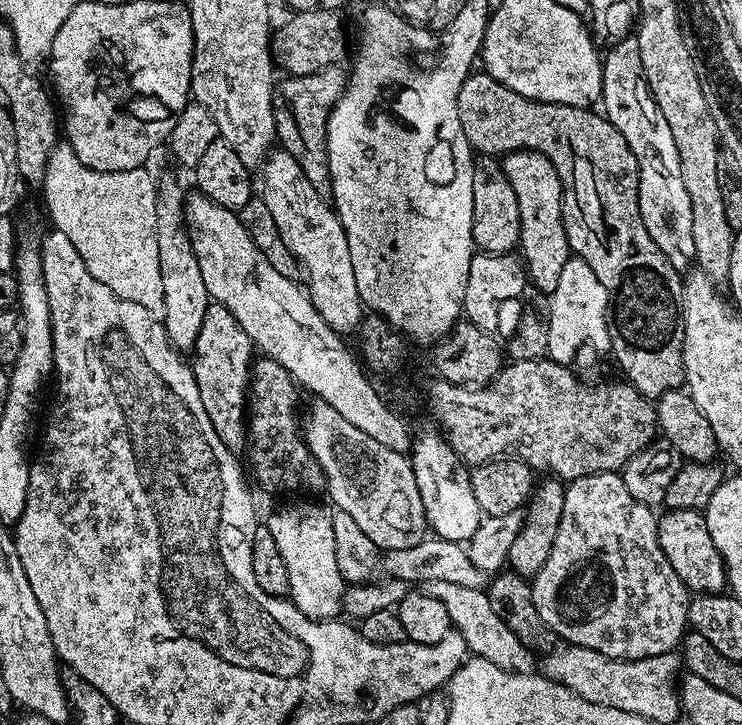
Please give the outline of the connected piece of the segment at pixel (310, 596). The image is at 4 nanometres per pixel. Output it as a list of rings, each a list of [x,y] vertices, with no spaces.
[[[288,504],[266,520],[266,527],[274,534],[274,542],[278,542],[278,550],[286,561],[286,571],[290,573],[290,599],[296,608],[312,620],[339,617],[346,585],[334,555],[332,512],[316,504]]]

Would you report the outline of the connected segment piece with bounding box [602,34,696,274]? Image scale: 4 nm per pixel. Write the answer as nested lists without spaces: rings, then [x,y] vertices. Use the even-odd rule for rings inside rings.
[[[628,34],[625,40],[620,40],[602,56],[604,65],[604,81],[602,82],[603,115],[626,138],[634,158],[638,162],[640,171],[640,185],[638,186],[638,206],[642,214],[642,222],[646,222],[646,230],[650,238],[654,238],[654,246],[666,254],[670,266],[684,274],[693,267],[696,251],[694,250],[694,214],[690,210],[690,194],[686,194],[686,182],[682,180],[682,162],[678,158],[678,146],[674,146],[674,134],[670,134],[670,125],[666,118],[662,118],[662,110],[654,102],[651,90],[644,77],[642,66],[642,50],[638,50],[635,35]]]

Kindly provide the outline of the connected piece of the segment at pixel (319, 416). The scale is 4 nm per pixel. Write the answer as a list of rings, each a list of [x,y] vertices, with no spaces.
[[[309,399],[308,413],[302,416],[302,439],[308,445],[308,452],[318,462],[326,481],[327,495],[332,495],[335,507],[350,514],[366,538],[381,550],[406,550],[426,536],[426,521],[422,498],[418,494],[418,482],[414,482],[414,470],[407,455],[396,453],[377,439],[370,438],[363,430],[358,430],[351,422],[346,422],[342,414],[324,400]]]

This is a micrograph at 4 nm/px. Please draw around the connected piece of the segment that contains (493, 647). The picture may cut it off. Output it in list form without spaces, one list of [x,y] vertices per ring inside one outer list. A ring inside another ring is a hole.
[[[434,582],[427,585],[426,590],[434,598],[438,598],[438,602],[442,602],[442,606],[446,606],[452,619],[453,629],[460,632],[462,638],[466,638],[466,646],[472,656],[486,658],[490,662],[494,662],[494,666],[502,666],[502,670],[507,672],[531,673],[533,671],[533,649],[527,648],[520,641],[514,634],[514,630],[510,630],[510,626],[504,621],[503,616],[494,614],[494,606],[490,606],[490,598],[484,588],[454,586],[452,582]]]

